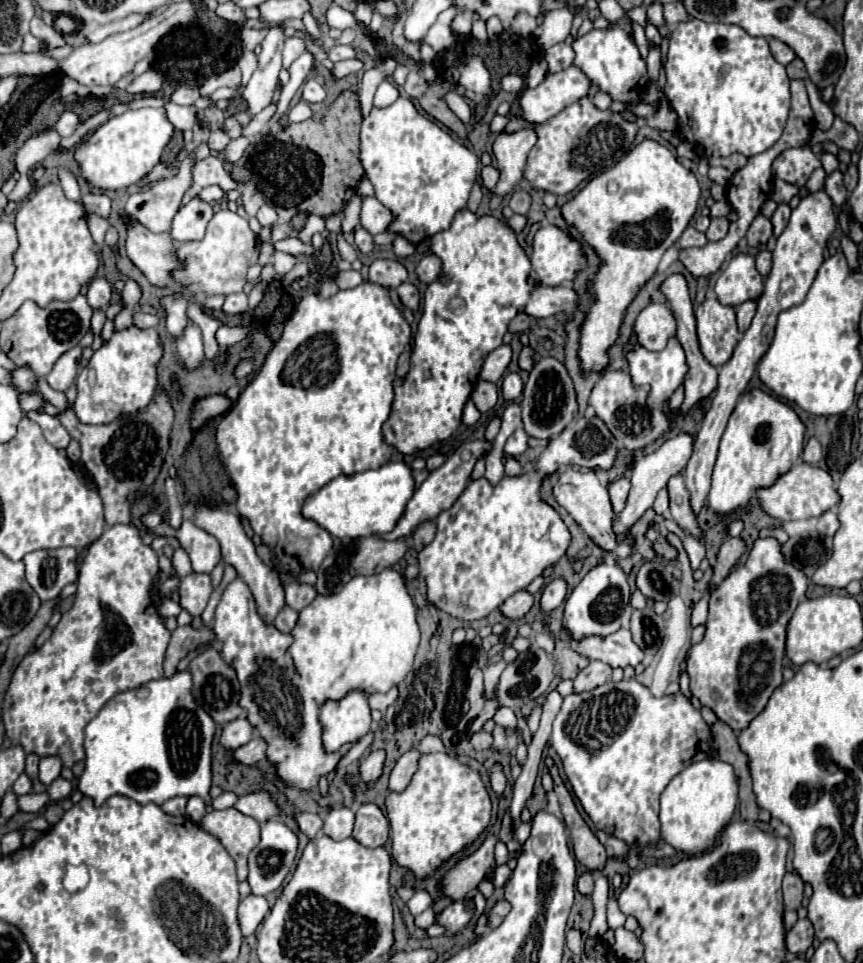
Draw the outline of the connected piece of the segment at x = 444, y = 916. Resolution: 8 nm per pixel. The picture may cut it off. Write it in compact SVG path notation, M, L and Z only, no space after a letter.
M454 901L448 909L444 909L440 915L436 915L436 921L446 927L448 935L456 935L466 927L466 923L472 917L474 907L466 907L464 901Z

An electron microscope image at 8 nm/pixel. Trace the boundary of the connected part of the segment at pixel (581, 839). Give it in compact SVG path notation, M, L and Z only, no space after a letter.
M546 759L546 765L548 765L548 769L550 769L552 777L554 777L554 791L556 791L558 801L560 801L564 823L570 829L576 859L588 869L602 869L606 859L608 859L606 847L596 839L596 835L590 831L590 827L582 819L582 815L578 813L570 791L564 787L564 783L562 783L556 767L554 767L554 761Z

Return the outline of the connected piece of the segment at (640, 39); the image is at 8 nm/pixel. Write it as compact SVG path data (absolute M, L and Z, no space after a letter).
M632 22L632 24L634 29L635 43L640 51L640 54L642 55L642 58L645 60L648 56L649 50L644 28L636 22Z

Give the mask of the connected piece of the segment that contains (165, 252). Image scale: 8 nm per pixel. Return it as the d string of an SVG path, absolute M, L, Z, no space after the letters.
M128 217L124 219L128 223L128 239L126 239L126 251L128 251L128 259L146 275L146 279L156 285L156 287L170 287L170 283L174 283L174 279L170 279L170 271L174 271L174 267L178 267L178 255L174 255L174 239L170 235L170 231L166 233L152 233L146 227L142 227L140 223L130 223Z

